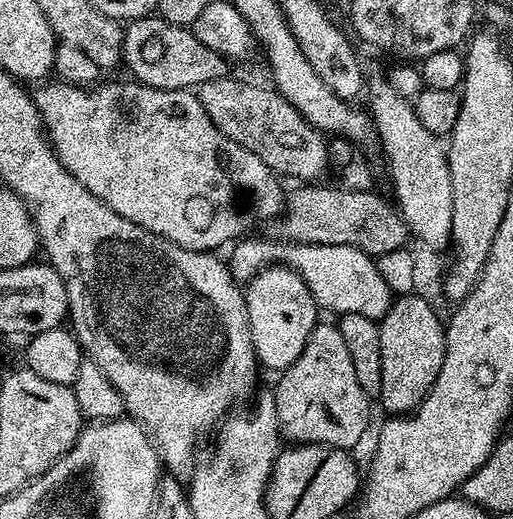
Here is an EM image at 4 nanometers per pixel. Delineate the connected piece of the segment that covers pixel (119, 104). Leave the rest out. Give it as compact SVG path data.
M50 80L39 85L35 89L38 91L33 91L32 94L36 108L42 117L42 126L46 129L46 137L49 138L50 144L54 148L54 155L58 157L60 164L64 164L64 168L68 168L68 172L72 172L72 176L76 176L76 180L80 180L80 184L84 184L84 188L88 188L88 192L92 192L92 196L96 196L104 204L108 204L120 216L132 220L132 224L140 224L140 228L153 234L159 234L166 241L175 242L185 250L217 251L219 249L217 246L222 246L225 242L233 243L235 240L257 231L254 230L257 226L262 226L265 222L273 223L281 215L284 209L284 190L282 194L282 186L278 183L281 182L279 175L269 170L264 164L264 160L260 160L260 156L248 152L248 148L236 144L236 140L232 140L228 136L224 136L224 132L220 132L220 128L216 128L216 124L212 124L208 112L204 112L202 101L198 99L197 93L190 90L157 90L151 86L143 86L137 80L129 81L106 83L103 81L101 84L87 89L84 86L73 86L67 82Z

